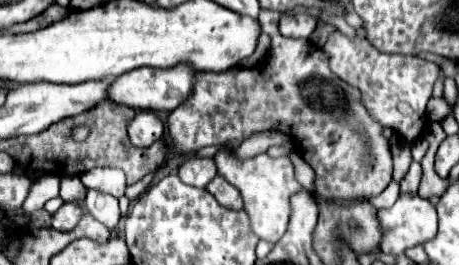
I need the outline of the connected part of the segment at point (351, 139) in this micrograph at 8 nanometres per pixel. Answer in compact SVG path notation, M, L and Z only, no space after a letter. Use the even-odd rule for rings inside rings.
M273 28L271 32L271 52L267 60L259 66L245 68L235 66L221 74L199 72L197 84L193 86L193 96L179 104L167 116L169 140L165 142L167 154L189 154L203 146L227 146L235 150L243 140L255 132L279 130L299 142L303 160L315 170L315 192L319 198L355 198L355 196L379 196L391 182L393 160L389 140L383 136L383 126L369 116L367 108L361 104L361 94L357 88L337 80L329 70L329 58L309 40L285 38Z

